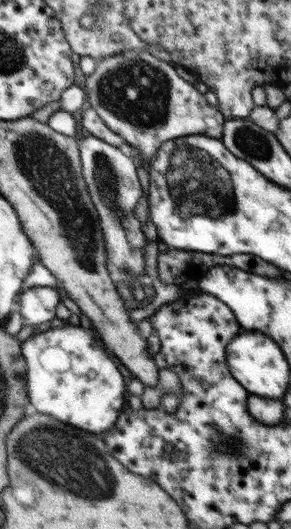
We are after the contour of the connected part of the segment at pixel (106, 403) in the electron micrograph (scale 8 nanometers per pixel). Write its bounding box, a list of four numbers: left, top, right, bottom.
[21,325,128,435]

